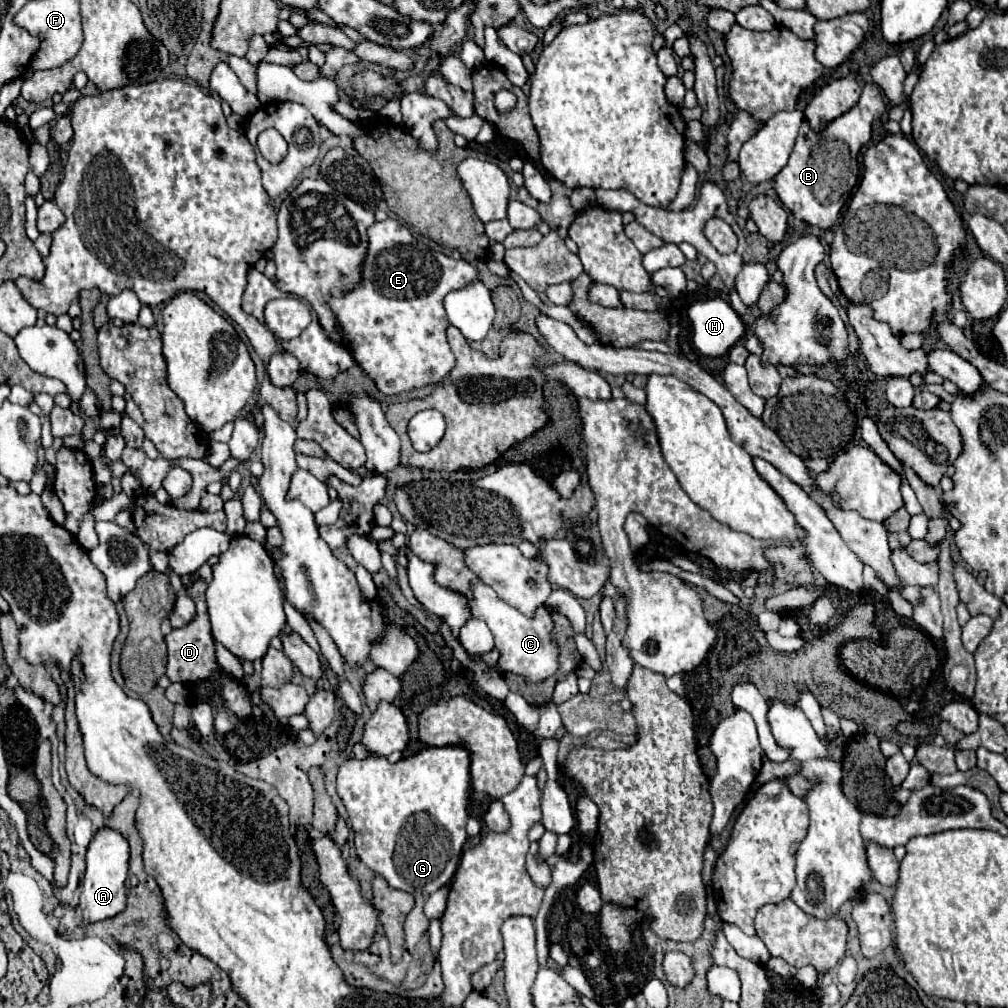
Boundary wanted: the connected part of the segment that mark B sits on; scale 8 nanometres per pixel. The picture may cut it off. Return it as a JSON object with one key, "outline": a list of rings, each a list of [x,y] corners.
{"outline":[[[869,83],[863,87],[863,95],[855,107],[851,107],[841,117],[829,121],[823,129],[813,131],[803,119],[795,147],[791,151],[789,163],[773,177],[773,189],[779,195],[783,207],[787,207],[799,221],[805,221],[823,231],[837,223],[837,217],[847,203],[851,189],[857,185],[859,161],[855,157],[863,145],[873,137],[873,123],[887,111],[885,97],[879,85]]]}

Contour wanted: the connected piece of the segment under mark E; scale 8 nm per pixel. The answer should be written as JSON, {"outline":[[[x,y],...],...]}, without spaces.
{"outline":[[[385,219],[371,225],[369,229],[369,251],[361,287],[347,293],[345,297],[333,297],[329,305],[339,317],[341,329],[347,335],[347,347],[351,349],[357,365],[377,383],[377,389],[381,393],[395,395],[429,383],[439,383],[455,367],[455,357],[445,337],[449,321],[443,299],[447,293],[463,289],[473,281],[479,281],[477,267],[463,259],[455,261],[439,251],[431,251],[429,247],[419,243],[403,223]]]}

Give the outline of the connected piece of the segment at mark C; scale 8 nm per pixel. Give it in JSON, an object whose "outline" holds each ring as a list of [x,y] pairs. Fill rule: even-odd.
{"outline":[[[483,583],[475,585],[473,599],[469,599],[467,605],[473,617],[479,617],[489,625],[495,637],[495,645],[501,651],[501,659],[499,659],[501,673],[521,675],[527,683],[541,683],[549,679],[551,675],[555,675],[559,667],[559,645],[553,637],[553,621],[545,607],[537,609],[535,617],[529,619],[523,613],[519,613],[515,607],[499,599],[497,593],[489,585],[483,585]]]}

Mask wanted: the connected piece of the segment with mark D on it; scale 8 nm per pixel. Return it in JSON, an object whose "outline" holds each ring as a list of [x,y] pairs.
{"outline":[[[203,565],[199,571],[201,581],[193,583],[187,593],[193,597],[193,601],[197,603],[197,617],[191,625],[183,627],[183,629],[173,629],[167,637],[167,651],[169,651],[169,659],[167,659],[167,677],[169,681],[199,681],[199,679],[211,679],[217,671],[217,659],[215,659],[215,647],[213,647],[213,635],[211,635],[211,623],[209,623],[209,615],[207,615],[207,603],[205,603],[205,589],[211,581],[211,565]]]}

